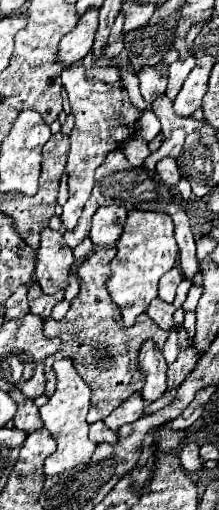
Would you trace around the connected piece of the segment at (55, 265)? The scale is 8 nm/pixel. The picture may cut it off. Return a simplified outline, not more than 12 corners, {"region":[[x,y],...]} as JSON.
{"region":[[42,229],[34,279],[44,293],[68,287],[72,249]]}

